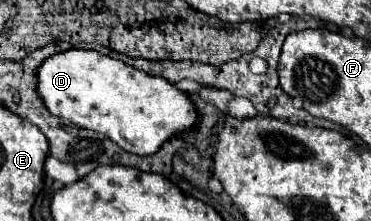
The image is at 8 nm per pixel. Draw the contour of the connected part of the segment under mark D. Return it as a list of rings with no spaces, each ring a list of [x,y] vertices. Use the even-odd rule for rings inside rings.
[[[65,50],[37,68],[37,94],[57,118],[101,132],[131,154],[155,154],[161,144],[197,122],[187,94],[161,76],[151,76],[95,50]]]

